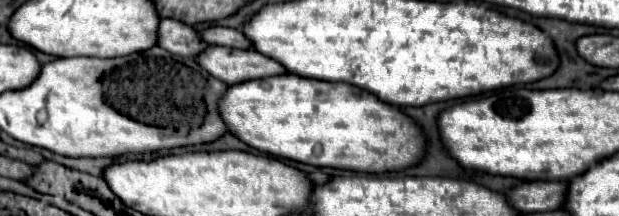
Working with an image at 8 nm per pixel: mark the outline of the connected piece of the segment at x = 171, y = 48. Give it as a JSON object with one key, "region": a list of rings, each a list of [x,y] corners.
{"region":[[[171,18],[159,20],[157,46],[165,48],[167,52],[173,52],[177,56],[185,56],[185,58],[191,58],[207,48],[207,44],[199,38],[195,28],[183,24],[183,22],[171,20]]]}

